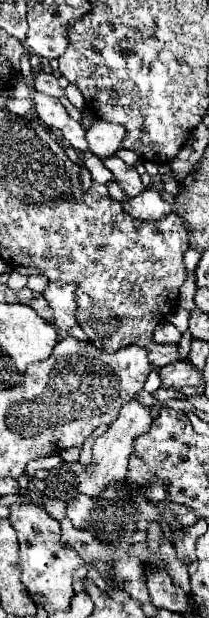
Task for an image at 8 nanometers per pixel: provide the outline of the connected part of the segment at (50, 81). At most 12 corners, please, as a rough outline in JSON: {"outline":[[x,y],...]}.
{"outline":[[46,72],[34,78],[38,92],[58,100],[66,94],[58,78]]}

